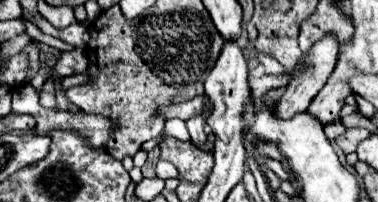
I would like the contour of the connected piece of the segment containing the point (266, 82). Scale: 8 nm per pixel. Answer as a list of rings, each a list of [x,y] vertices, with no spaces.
[[[279,74],[279,76],[263,76],[263,78],[249,78],[251,86],[251,98],[259,102],[271,88],[285,86],[289,80],[289,74]]]

